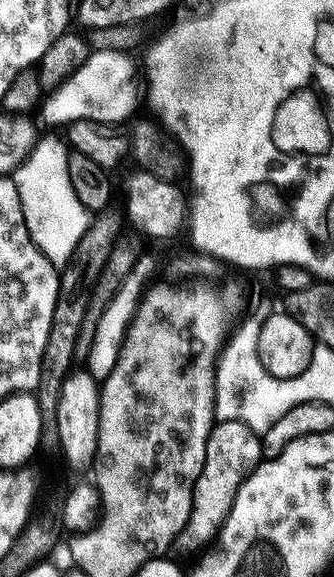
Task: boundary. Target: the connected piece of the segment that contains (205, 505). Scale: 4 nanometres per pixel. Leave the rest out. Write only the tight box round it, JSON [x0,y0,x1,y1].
[175,421,263,555]

